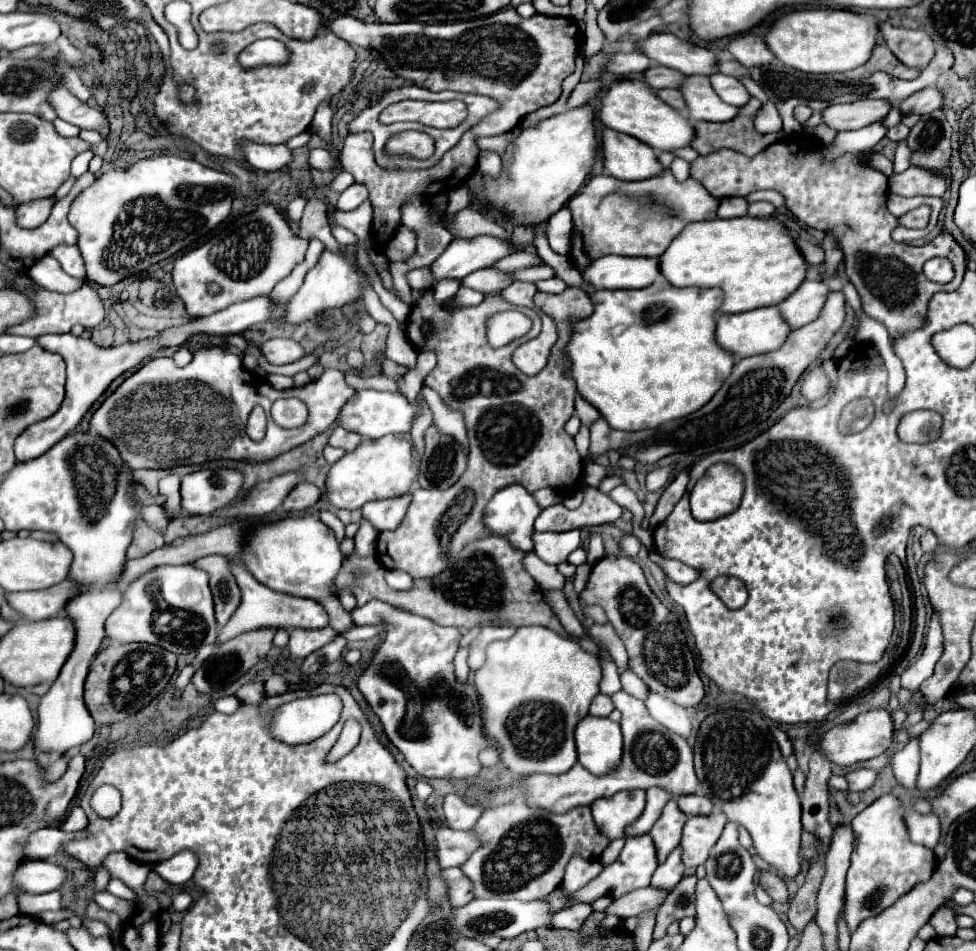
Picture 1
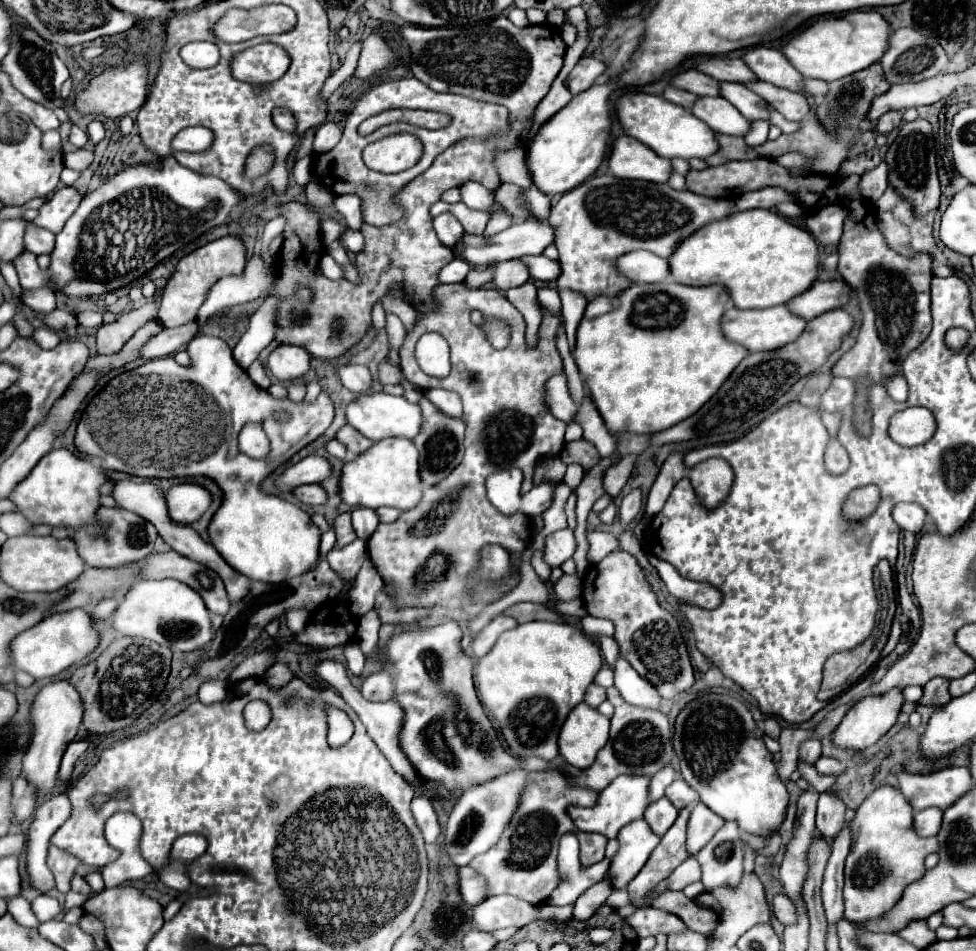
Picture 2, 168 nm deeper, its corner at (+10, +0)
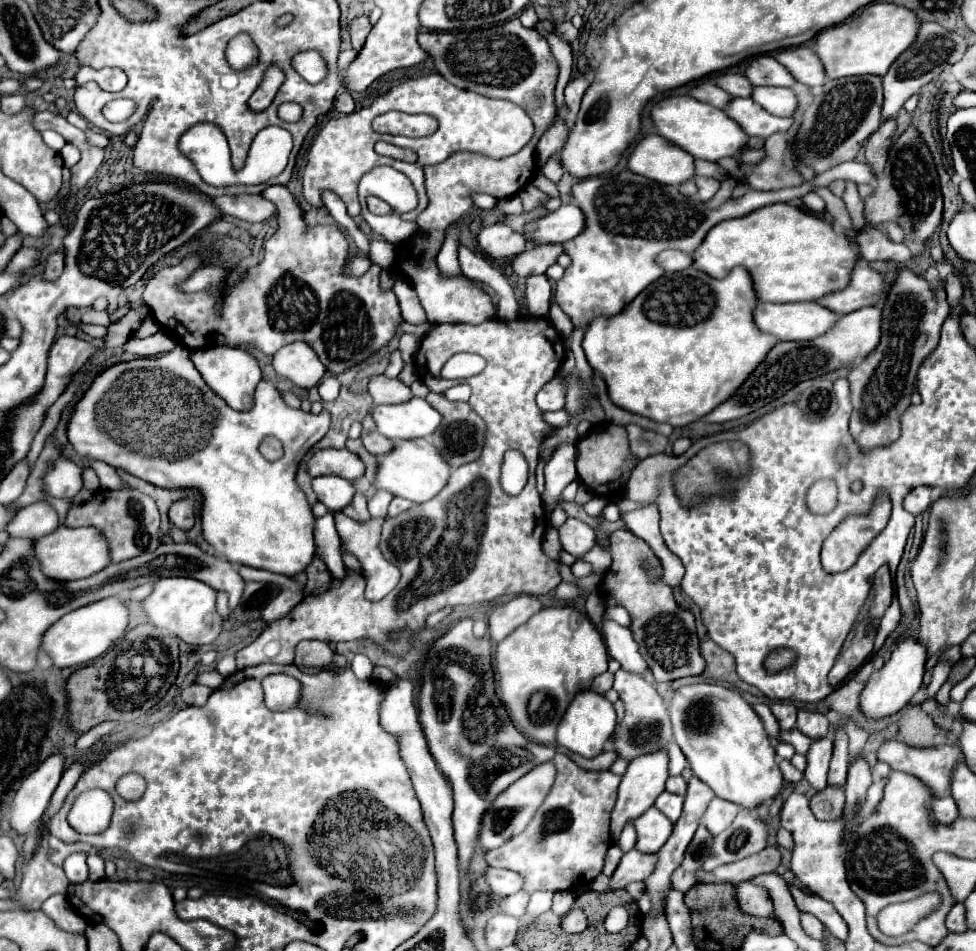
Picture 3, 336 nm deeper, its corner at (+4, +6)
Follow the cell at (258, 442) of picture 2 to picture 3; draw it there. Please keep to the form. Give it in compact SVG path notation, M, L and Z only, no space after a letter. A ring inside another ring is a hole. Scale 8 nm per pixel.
M270 437L270 439L266 439L266 441L262 443L260 453L262 453L266 459L276 461L276 459L282 457L282 445L280 445L280 441L274 441L274 439Z

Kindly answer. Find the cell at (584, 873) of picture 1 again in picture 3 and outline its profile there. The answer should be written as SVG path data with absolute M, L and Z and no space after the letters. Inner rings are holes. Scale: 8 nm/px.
M610 845L608 855L606 855L606 865L604 865L604 871L602 871L602 873L610 877L610 875L616 871L616 867L618 867L622 855L624 855L624 851L622 851L618 845Z

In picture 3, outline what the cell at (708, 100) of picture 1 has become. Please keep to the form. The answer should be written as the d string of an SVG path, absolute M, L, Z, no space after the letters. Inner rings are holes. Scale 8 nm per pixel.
M734 99L730 101L724 111L728 117L732 117L750 137L762 137L768 139L774 133L786 133L792 127L792 119L782 119L776 115L770 115L766 109L762 109L752 99Z

